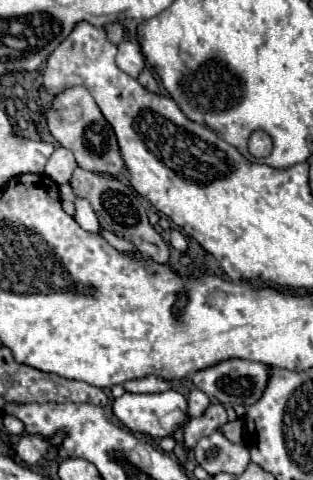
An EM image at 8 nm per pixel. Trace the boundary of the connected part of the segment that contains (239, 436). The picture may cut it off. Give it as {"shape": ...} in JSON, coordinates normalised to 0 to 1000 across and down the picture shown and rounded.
{"shape":[[[757,875],[748,879],[725,879],[703,890],[700,898],[709,900],[738,921],[776,923],[783,919],[780,875]]]}

